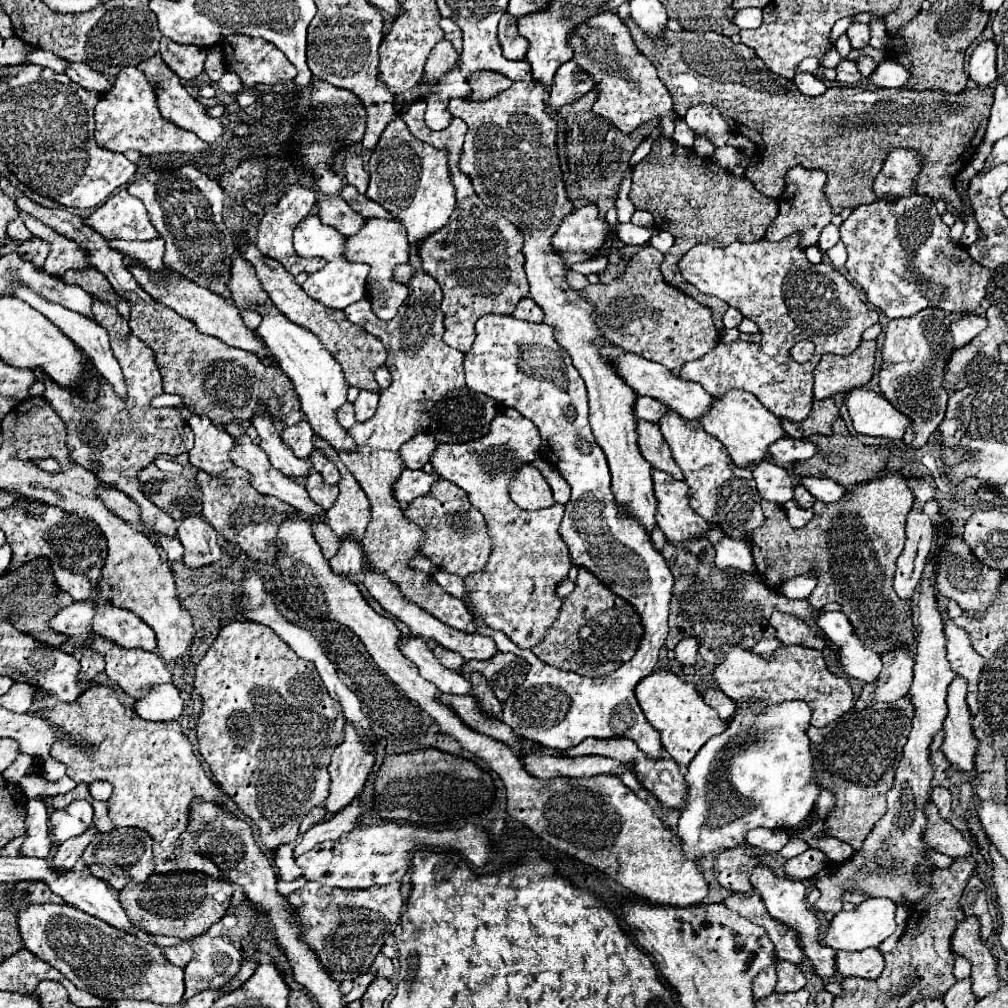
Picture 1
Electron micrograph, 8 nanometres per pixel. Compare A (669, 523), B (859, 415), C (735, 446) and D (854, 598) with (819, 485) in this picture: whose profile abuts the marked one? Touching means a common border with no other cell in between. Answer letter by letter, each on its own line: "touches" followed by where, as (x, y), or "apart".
A: apart
B: apart
C: apart
D: touches (832, 502)

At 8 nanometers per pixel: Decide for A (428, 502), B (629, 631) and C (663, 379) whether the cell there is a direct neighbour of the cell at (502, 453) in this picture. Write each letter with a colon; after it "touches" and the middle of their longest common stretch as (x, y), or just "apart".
A: touches (482, 516)
B: touches (551, 626)
C: apart

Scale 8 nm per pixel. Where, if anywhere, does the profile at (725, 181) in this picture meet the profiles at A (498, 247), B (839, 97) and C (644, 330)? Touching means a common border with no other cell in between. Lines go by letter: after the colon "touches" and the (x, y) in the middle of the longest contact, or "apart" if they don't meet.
A: apart
B: touches (759, 190)
C: touches (688, 294)

